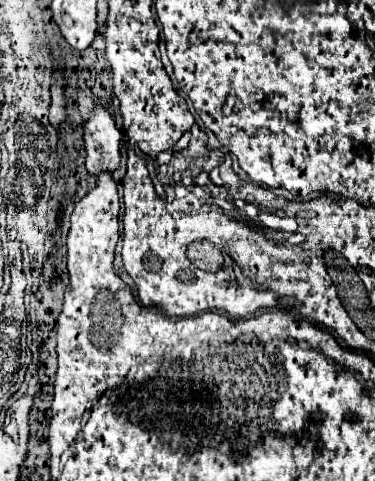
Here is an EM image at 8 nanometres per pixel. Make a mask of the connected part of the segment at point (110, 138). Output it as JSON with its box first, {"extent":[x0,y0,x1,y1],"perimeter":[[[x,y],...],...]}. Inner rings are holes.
{"extent":[84,107,120,177],"perimeter":[[[96,107],[90,121],[84,123],[86,145],[86,171],[92,177],[100,173],[114,173],[120,165],[120,131],[116,129],[110,113]]]}

